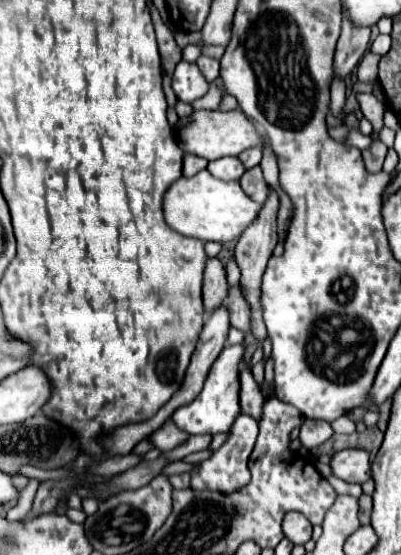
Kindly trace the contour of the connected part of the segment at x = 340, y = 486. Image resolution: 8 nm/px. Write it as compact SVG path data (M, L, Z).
M335 476L327 478L339 495L361 496L361 484L349 484Z

